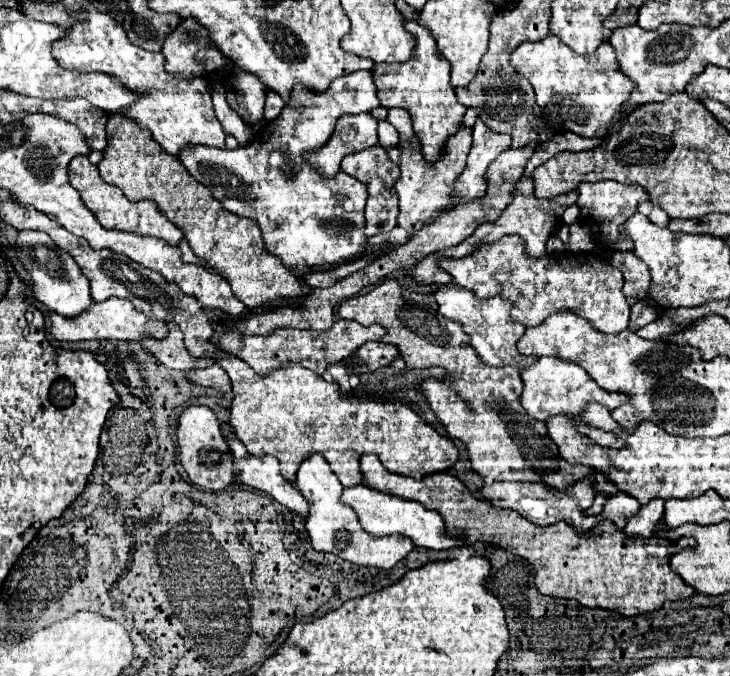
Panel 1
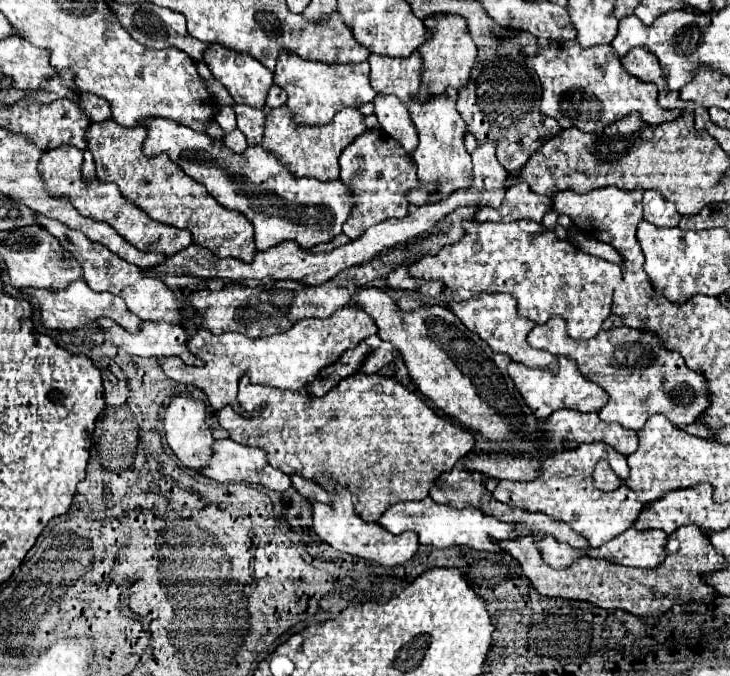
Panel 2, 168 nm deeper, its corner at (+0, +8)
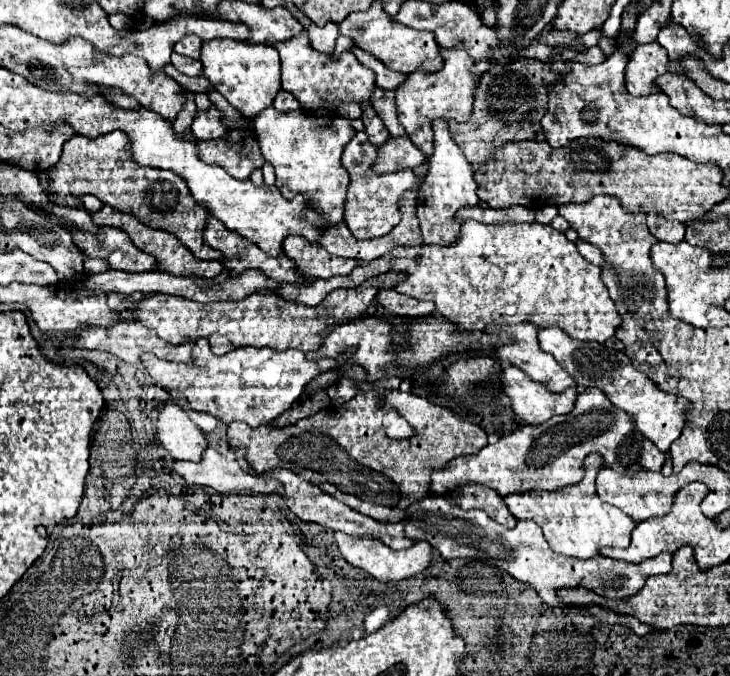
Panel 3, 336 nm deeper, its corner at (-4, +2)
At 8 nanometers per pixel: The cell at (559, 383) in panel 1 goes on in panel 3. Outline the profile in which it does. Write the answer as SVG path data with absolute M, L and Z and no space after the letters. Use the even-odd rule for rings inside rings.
M507 366L501 380L503 392L511 400L511 410L527 424L547 422L555 414L567 414L575 406L577 390L551 394L543 384L531 380L523 370Z

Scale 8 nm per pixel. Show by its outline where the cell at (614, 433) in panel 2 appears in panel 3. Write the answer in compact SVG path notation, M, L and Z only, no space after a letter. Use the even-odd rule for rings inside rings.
M585 388L575 400L573 412L555 416L537 426L517 428L513 434L501 436L495 444L487 444L477 454L453 458L445 468L437 468L431 476L431 494L445 496L465 484L483 484L499 490L501 496L535 488L559 490L583 478L583 460L593 452L603 456L605 468L613 468L621 474L661 470L667 460L667 454L659 452L651 440L635 432L635 422L629 414L615 408L601 390Z

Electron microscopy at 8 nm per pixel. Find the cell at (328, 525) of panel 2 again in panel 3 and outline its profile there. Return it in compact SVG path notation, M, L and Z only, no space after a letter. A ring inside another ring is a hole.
M335 532L335 540L339 546L339 552L343 554L343 558L355 566L361 568L365 572L369 572L375 580L379 582L391 582L391 580L405 580L405 578L413 578L417 574L421 574L429 562L431 562L431 546L427 542L415 542L415 546L405 548L405 550L391 550L389 546L381 546L381 542L375 542L375 538L353 538L347 536L343 532Z

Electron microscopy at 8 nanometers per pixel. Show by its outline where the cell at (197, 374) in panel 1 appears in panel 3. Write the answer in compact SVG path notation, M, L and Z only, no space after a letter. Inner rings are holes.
M201 338L193 346L193 362L163 362L155 358L151 352L141 354L141 362L147 372L167 390L177 390L185 394L189 408L197 412L209 412L217 420L225 424L245 422L249 426L261 426L275 420L281 412L289 410L291 404L303 394L309 380L319 376L321 372L333 370L335 362L329 358L323 360L307 360L299 350L255 350L255 348L239 348L225 356L215 356L209 348L209 342Z

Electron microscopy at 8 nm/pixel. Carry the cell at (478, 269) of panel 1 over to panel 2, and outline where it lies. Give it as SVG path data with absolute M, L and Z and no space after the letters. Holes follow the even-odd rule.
M515 220L509 224L501 222L477 222L465 224L465 236L457 244L447 244L435 256L423 256L411 266L411 274L425 280L443 280L453 290L453 300L465 300L479 292L507 292L517 298L517 310L521 316L543 324L553 316L561 316L567 322L571 338L587 340L593 338L603 322L611 316L613 290L621 282L621 268L603 258L585 254L569 240L557 240L555 232L535 224L531 220Z

